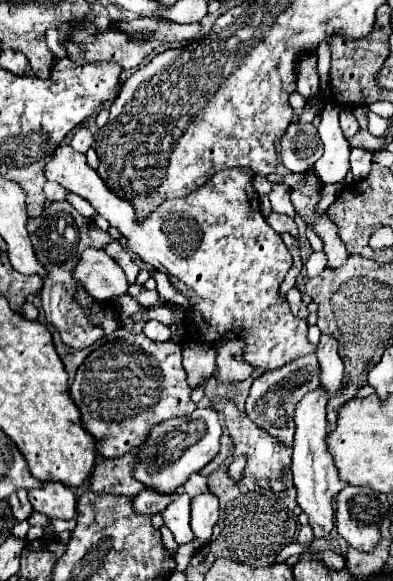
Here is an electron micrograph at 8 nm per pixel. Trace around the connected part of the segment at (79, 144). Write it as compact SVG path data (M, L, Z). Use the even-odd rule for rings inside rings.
M88 127L78 129L78 131L74 133L72 141L70 141L72 149L74 149L74 151L78 151L78 153L86 153L86 151L92 147L92 143L94 143L94 137L92 137L92 133L90 133L90 129L88 129Z

